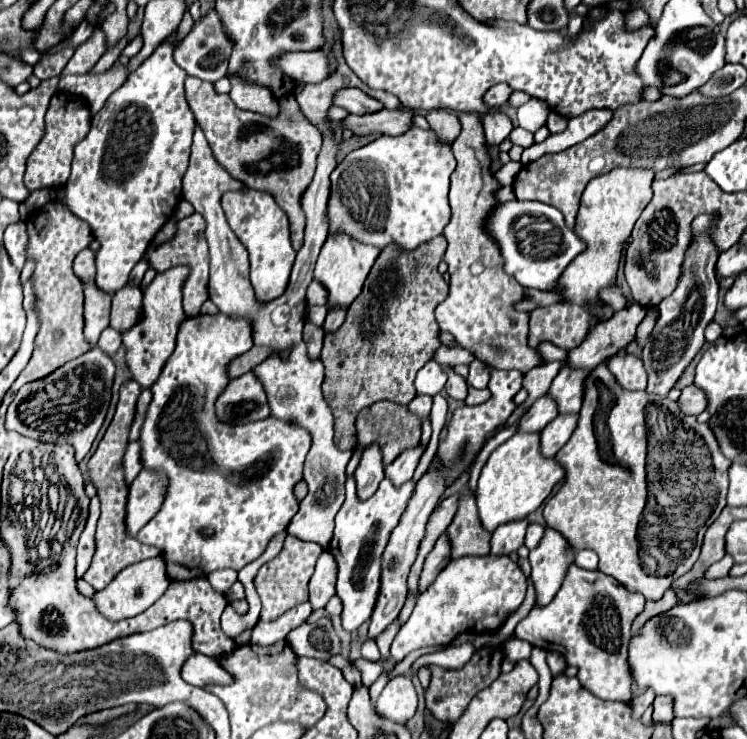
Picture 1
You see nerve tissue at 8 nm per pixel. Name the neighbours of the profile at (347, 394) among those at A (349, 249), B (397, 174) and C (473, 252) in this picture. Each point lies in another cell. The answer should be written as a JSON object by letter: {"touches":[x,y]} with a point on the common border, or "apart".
{"A":{"touches":[364,281]},"B":{"touches":[410,251]},"C":{"touches":[437,305]}}

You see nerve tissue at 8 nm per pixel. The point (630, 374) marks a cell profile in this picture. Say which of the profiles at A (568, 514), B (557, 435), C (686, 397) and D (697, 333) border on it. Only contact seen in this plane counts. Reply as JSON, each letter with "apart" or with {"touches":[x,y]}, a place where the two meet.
{"A":{"touches":[617,380]},"B":"apart","C":"apart","D":{"touches":[645,371]}}

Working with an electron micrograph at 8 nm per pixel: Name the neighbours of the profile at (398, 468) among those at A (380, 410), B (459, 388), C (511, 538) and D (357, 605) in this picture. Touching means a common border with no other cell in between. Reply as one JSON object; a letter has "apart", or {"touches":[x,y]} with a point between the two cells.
{"A":{"touches":[400,453]},"B":"apart","C":"apart","D":{"touches":[394,484]}}

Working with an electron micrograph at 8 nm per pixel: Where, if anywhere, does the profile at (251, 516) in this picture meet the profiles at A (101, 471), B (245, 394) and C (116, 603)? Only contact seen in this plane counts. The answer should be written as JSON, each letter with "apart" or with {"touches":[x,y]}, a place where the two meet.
{"A":{"touches":[147,544]},"B":{"touches":[230,423]},"C":{"touches":[165,567]}}

